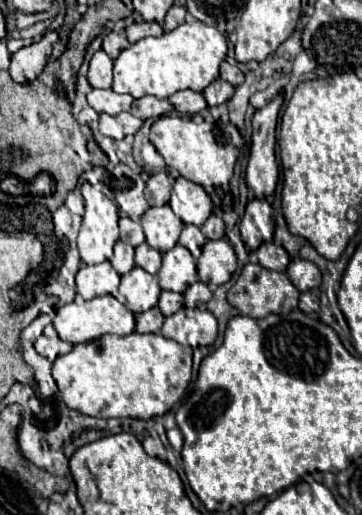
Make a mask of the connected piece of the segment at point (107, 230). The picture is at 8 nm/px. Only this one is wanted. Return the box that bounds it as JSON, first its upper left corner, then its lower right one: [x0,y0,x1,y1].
[78,184,119,264]

